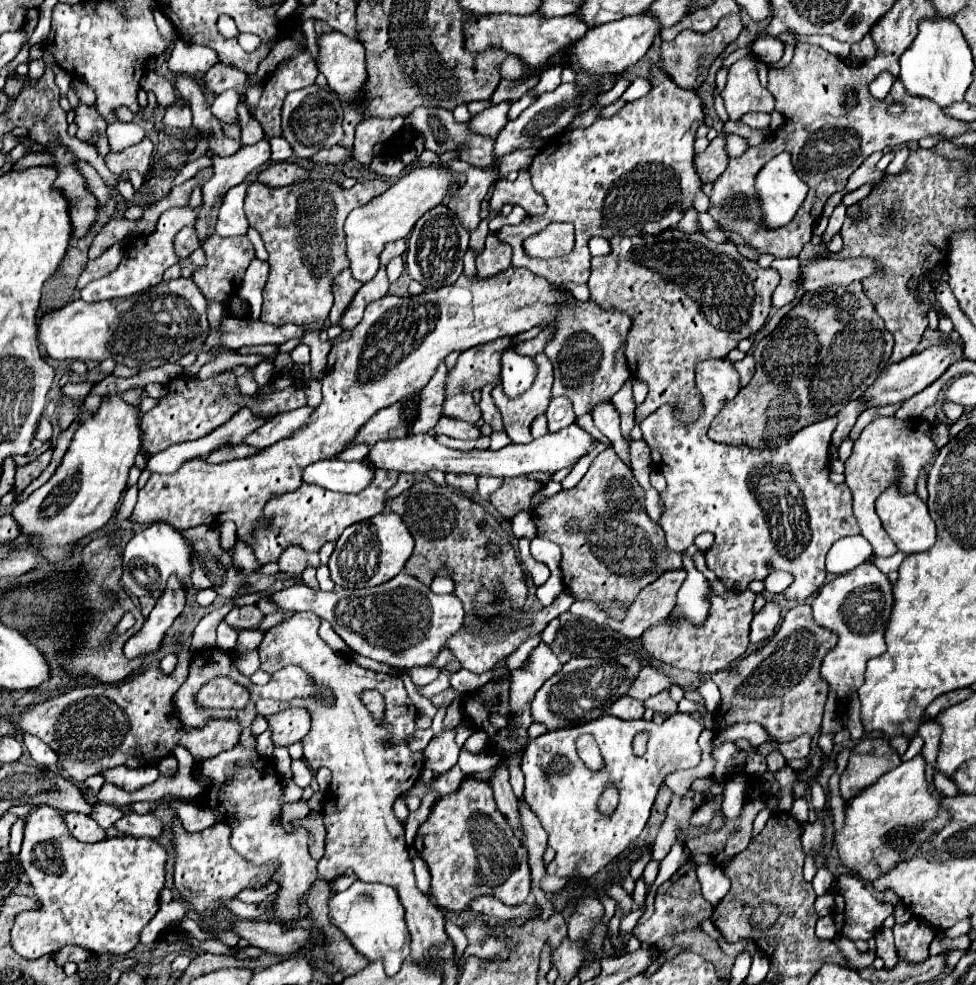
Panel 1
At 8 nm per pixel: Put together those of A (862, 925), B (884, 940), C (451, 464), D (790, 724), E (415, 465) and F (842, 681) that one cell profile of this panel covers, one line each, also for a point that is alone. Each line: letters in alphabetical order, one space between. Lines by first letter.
A
B
C E
D
F

